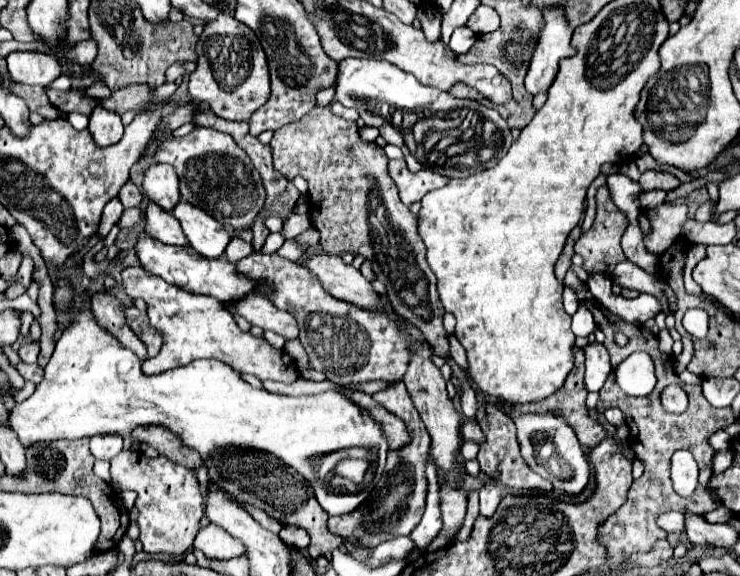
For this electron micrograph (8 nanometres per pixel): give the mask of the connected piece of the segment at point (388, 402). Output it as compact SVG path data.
M397 381L389 385L387 389L373 395L373 399L383 405L387 411L393 411L401 419L405 419L409 433L413 435L413 441L403 447L401 451L393 451L387 457L385 473L377 485L377 489L369 495L369 499L353 513L329 517L329 531L341 535L347 539L349 535L355 535L359 543L365 547L377 547L379 543L393 539L397 535L409 535L413 531L413 525L421 521L421 515L425 511L425 497L427 497L427 477L425 477L425 459L429 449L429 433L425 431L425 425L421 423L421 417L417 409L413 407L413 401L403 385L403 381Z

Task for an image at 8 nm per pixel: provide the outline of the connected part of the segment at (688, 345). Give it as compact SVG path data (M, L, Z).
M683 336L681 341L683 343L683 351L681 355L674 358L674 368L678 374L687 369L694 353L693 342L689 336Z

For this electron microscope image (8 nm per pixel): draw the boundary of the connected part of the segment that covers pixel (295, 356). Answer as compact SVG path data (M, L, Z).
M299 339L288 341L283 350L290 356L293 363L302 367L309 367L308 355Z

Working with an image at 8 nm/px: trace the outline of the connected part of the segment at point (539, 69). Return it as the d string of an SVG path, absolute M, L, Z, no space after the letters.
M563 3L545 5L543 21L545 27L541 29L541 37L537 39L537 47L533 51L533 59L525 77L525 87L533 95L545 93L559 71L559 61L569 55L575 55L571 47L573 27L569 27Z

